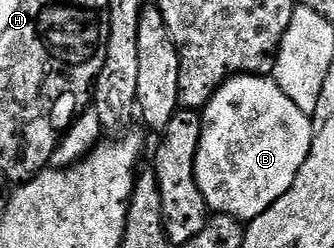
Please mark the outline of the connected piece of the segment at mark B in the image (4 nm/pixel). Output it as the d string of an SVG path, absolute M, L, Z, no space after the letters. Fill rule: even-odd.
M266 75L231 76L216 89L211 100L207 102L206 107L202 108L201 118L203 128L201 129L201 141L199 142L197 157L195 158L195 176L208 208L216 215L228 215L240 221L250 221L257 218L261 213L265 213L265 209L272 207L291 188L297 173L301 173L301 165L305 165L305 157L309 157L311 138L313 137L313 129L311 128L312 116L307 115L301 109L297 109L297 105L293 105L293 101L278 87L274 78Z

